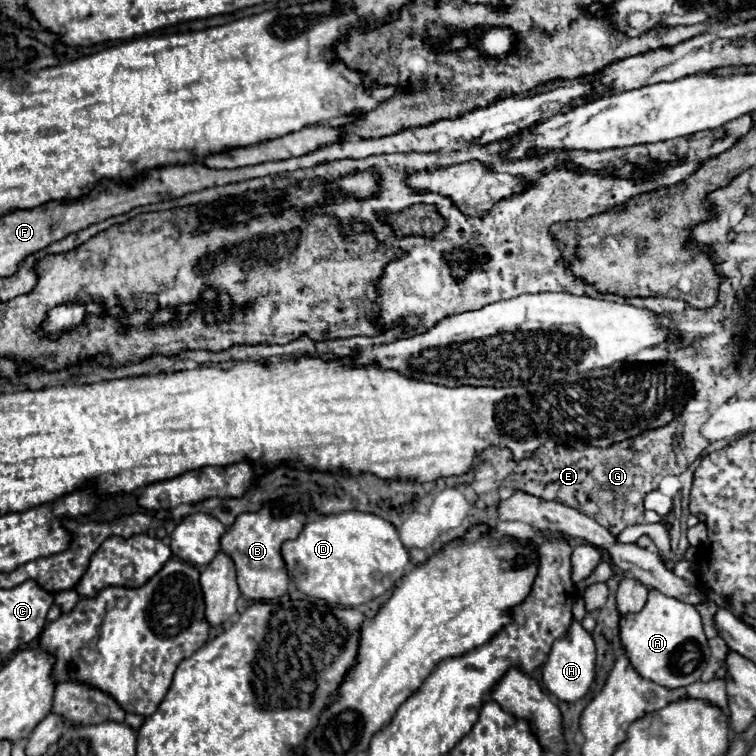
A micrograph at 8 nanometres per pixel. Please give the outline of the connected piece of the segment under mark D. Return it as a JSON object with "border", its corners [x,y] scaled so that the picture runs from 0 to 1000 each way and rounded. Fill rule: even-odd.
{"border":[[[476,676],[438,681],[414,677],[411,683],[394,713],[373,721],[384,769],[399,784],[452,803],[474,803],[508,787],[537,758],[542,745],[540,726],[529,718],[519,692]]]}

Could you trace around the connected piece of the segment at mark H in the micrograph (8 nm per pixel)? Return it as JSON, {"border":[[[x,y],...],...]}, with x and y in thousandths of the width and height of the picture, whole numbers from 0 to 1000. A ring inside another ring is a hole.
{"border":[[[757,824],[751,840],[746,845],[738,845],[730,853],[730,861],[725,866],[725,874],[717,882],[717,903],[741,927],[765,927],[775,919],[786,901],[786,880],[788,880],[788,853],[783,848],[783,840],[770,832],[767,824]]]}

